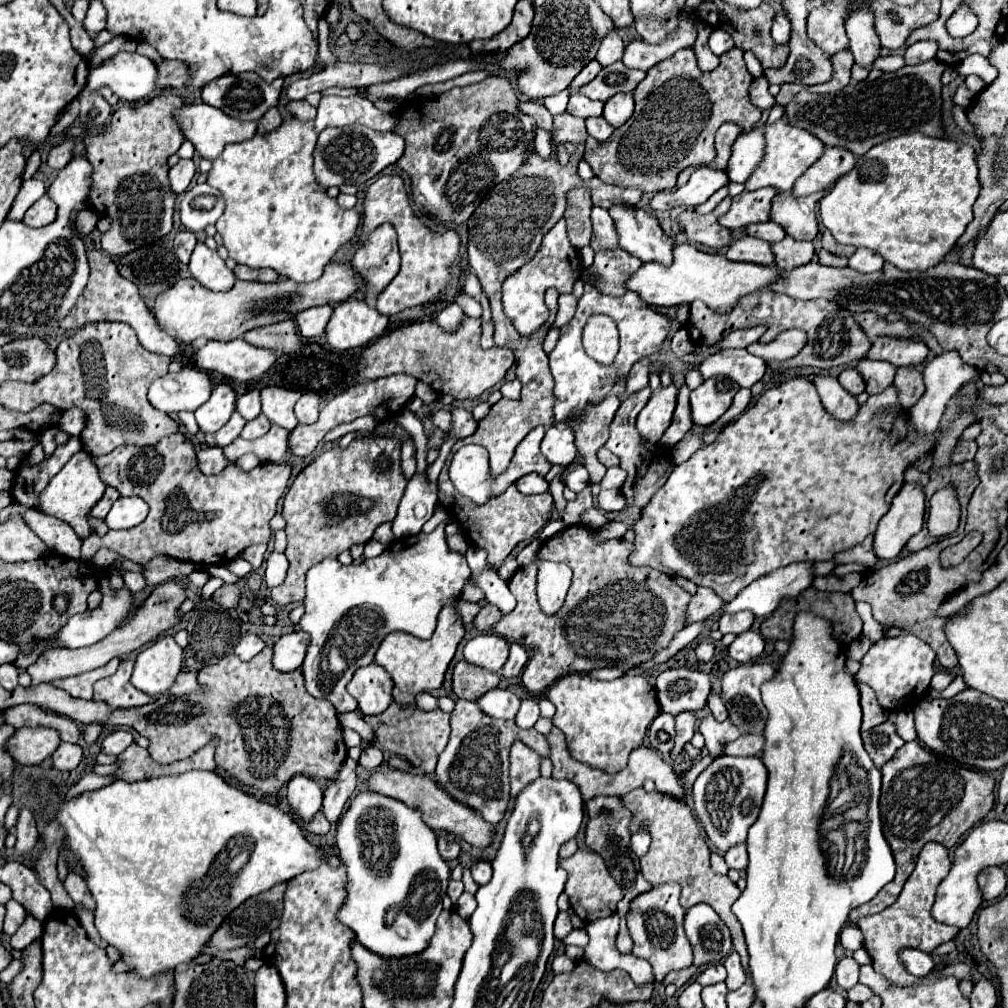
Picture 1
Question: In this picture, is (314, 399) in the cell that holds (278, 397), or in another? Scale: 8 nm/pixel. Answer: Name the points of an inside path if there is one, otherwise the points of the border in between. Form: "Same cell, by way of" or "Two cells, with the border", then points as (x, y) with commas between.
Two cells, with the border (299, 423), (297, 421), (296, 415), (294, 414), (294, 406), (296, 405), (296, 402), (301, 398), (302, 394)

